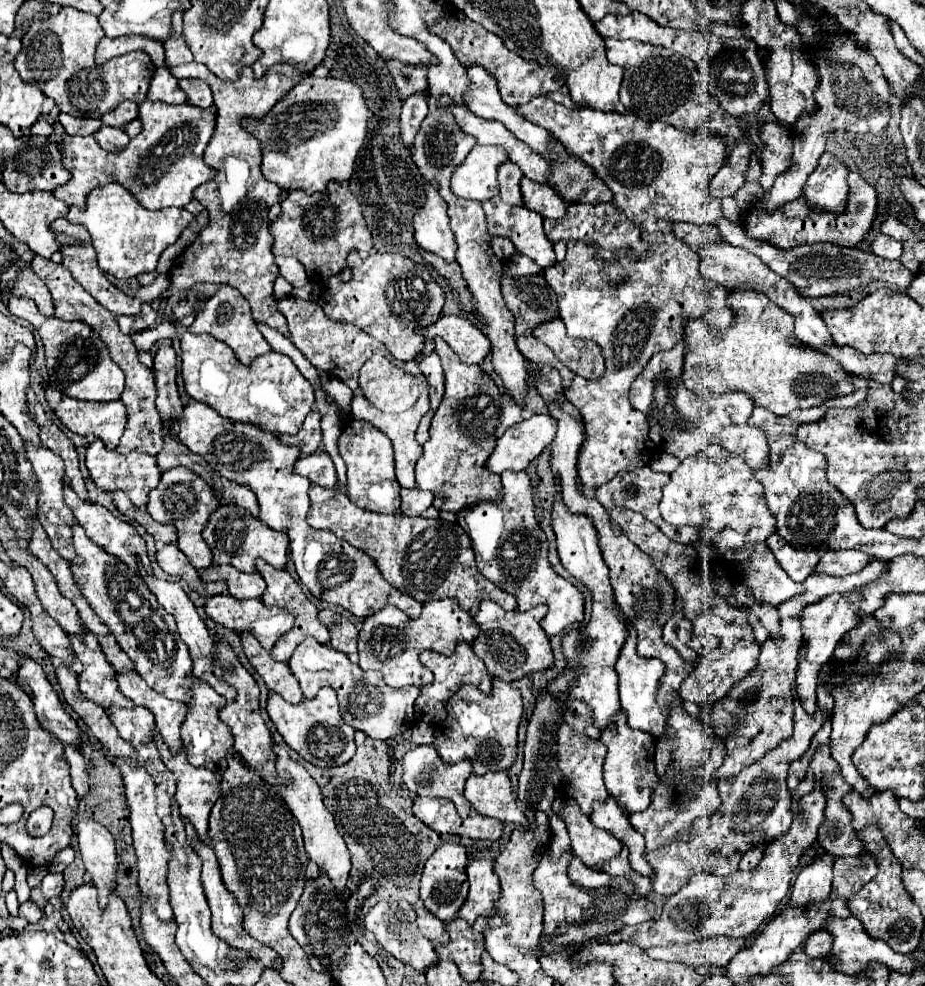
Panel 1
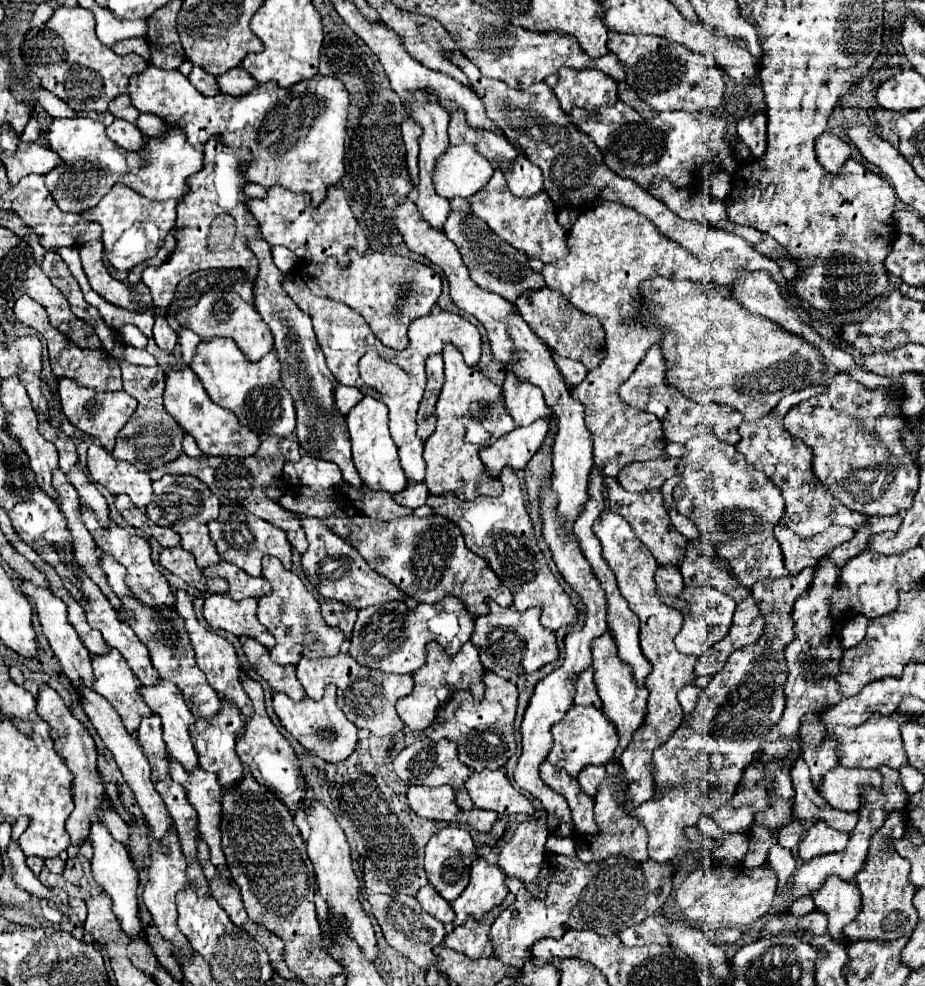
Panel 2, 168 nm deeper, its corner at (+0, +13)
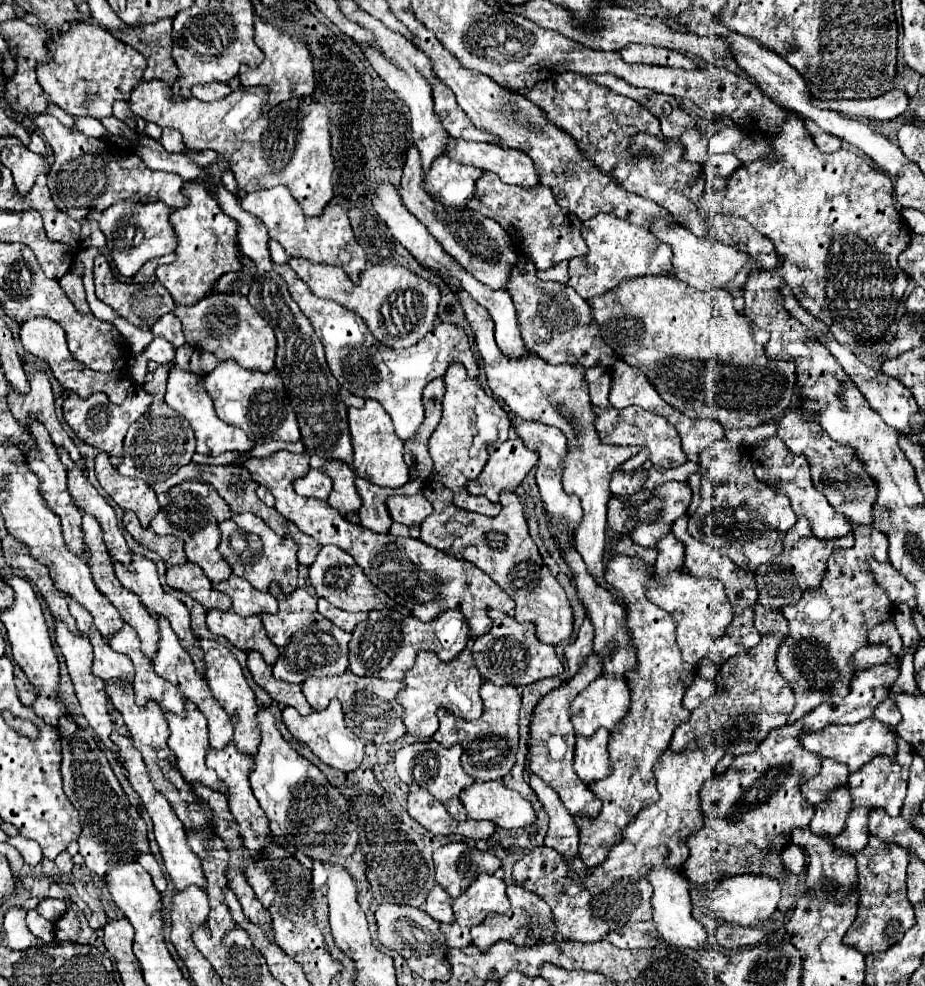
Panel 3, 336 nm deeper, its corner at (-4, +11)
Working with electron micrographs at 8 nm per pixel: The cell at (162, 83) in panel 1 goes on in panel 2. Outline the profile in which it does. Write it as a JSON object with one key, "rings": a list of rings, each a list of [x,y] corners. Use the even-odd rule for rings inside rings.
{"rings":[[[149,66],[139,76],[129,78],[129,98],[139,112],[155,114],[185,132],[187,142],[193,146],[205,144],[205,140],[215,136],[225,146],[249,148],[253,160],[241,168],[247,182],[263,188],[281,184],[293,192],[307,192],[311,194],[311,206],[319,206],[327,188],[343,176],[349,92],[337,78],[315,76],[291,88],[265,82],[243,96],[217,94],[207,98],[179,70]]]}

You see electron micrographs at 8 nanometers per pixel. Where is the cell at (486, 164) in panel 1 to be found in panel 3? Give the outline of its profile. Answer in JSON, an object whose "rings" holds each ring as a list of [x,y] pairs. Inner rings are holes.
{"rings":[[[443,154],[427,172],[425,190],[443,206],[465,208],[475,194],[475,182],[479,176],[483,176],[483,170],[459,164]]]}

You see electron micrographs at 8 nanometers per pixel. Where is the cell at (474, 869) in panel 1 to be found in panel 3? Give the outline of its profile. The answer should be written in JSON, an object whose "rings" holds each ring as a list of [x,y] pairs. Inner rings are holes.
{"rings":[[[479,874],[477,880],[459,898],[453,900],[455,922],[449,926],[441,926],[449,948],[463,948],[471,944],[471,926],[481,924],[487,914],[503,914],[509,910],[509,898],[505,894],[505,888],[505,880],[493,874]]]}

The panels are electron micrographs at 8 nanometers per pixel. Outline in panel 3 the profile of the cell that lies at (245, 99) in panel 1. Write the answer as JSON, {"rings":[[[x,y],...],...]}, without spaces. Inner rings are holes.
{"rings":[[[217,158],[213,164],[205,168],[205,178],[209,180],[197,180],[197,182],[185,182],[183,194],[189,198],[189,204],[181,210],[173,210],[171,214],[171,226],[177,236],[177,258],[175,262],[167,266],[159,266],[155,270],[157,280],[167,288],[167,292],[173,296],[175,304],[189,306],[201,300],[211,286],[215,286],[217,278],[225,272],[239,270],[239,258],[241,252],[237,248],[237,222],[227,216],[217,200],[215,200],[215,182],[221,182],[223,168],[229,170],[229,164],[225,158]]]}

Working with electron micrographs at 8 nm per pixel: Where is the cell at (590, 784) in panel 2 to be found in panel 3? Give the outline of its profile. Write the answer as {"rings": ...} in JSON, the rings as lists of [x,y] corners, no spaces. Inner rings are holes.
{"rings":[[[599,728],[591,738],[579,738],[575,744],[575,772],[585,784],[597,782],[611,774],[611,760],[607,752],[609,732]]]}

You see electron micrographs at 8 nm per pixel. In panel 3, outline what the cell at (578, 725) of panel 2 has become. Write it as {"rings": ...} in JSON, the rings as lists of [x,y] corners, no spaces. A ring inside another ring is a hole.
{"rings":[[[597,676],[581,694],[575,696],[571,702],[571,724],[575,728],[575,736],[593,736],[599,728],[607,728],[611,734],[617,730],[617,726],[627,716],[631,704],[629,686],[621,676]]]}

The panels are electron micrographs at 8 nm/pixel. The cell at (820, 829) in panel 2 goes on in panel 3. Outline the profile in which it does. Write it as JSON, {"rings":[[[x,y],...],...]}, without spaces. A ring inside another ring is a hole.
{"rings":[[[839,788],[827,796],[823,804],[815,806],[815,816],[809,824],[815,836],[837,838],[843,832],[843,824],[847,820],[847,812],[851,812],[851,796],[847,788]]]}

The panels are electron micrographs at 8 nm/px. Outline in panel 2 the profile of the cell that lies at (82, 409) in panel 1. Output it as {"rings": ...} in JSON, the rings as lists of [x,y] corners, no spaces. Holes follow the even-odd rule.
{"rings":[[[63,378],[59,382],[59,396],[61,396],[63,414],[67,416],[67,420],[75,428],[79,428],[81,432],[85,432],[91,438],[99,440],[101,446],[107,452],[111,452],[115,448],[115,438],[117,438],[119,430],[125,426],[125,422],[137,410],[137,400],[133,396],[129,396],[125,390],[111,392],[111,394],[107,394],[107,392],[95,392],[91,388],[75,384],[75,380],[69,380],[69,378]]]}

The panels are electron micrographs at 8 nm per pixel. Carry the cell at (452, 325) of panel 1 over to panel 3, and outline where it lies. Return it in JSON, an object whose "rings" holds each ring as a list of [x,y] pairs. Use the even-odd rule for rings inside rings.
{"rings":[[[275,266],[275,270],[287,282],[291,298],[299,304],[303,314],[311,320],[315,334],[323,342],[331,374],[351,394],[379,400],[381,406],[389,412],[395,432],[403,442],[415,438],[423,422],[421,392],[427,386],[427,382],[431,382],[437,376],[443,376],[447,366],[453,362],[461,362],[467,368],[467,374],[471,378],[479,374],[477,360],[471,352],[469,338],[461,326],[437,320],[433,330],[429,332],[429,340],[419,340],[415,346],[407,350],[393,350],[393,348],[379,344],[379,340],[375,340],[375,336],[367,330],[361,316],[353,314],[351,310],[343,308],[337,302],[317,298],[289,266]],[[357,372],[359,372],[359,378],[357,378]]]}

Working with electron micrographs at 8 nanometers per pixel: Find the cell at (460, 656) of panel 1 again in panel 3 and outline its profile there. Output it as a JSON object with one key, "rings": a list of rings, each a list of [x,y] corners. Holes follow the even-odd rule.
{"rings":[[[465,648],[455,660],[443,662],[433,652],[419,652],[415,666],[407,672],[405,684],[407,688],[397,694],[397,702],[403,706],[403,722],[407,726],[407,732],[419,738],[429,738],[439,728],[437,720],[437,708],[447,708],[453,716],[475,720],[483,712],[483,702],[479,696],[483,678],[479,676],[479,670],[473,662],[473,652]]]}

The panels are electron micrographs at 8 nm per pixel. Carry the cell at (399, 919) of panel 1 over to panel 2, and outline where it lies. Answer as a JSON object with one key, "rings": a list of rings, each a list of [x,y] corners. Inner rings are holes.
{"rings":[[[375,894],[369,898],[369,904],[371,904],[371,912],[377,918],[377,922],[383,930],[383,936],[391,948],[401,952],[405,958],[409,958],[413,964],[417,964],[423,970],[431,968],[437,962],[435,948],[443,942],[447,930],[439,920],[429,916],[415,898],[405,896],[405,894],[397,894],[397,896]]]}

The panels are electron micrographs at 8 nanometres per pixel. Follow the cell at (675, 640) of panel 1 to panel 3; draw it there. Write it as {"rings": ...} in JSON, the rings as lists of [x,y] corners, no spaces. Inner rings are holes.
{"rings":[[[673,534],[665,536],[657,544],[657,562],[655,562],[655,578],[663,580],[669,576],[669,572],[677,572],[683,568],[683,552],[685,546],[675,540]]]}

